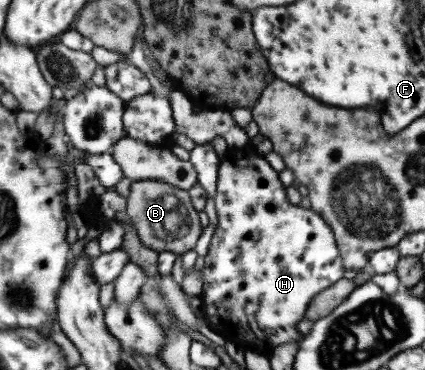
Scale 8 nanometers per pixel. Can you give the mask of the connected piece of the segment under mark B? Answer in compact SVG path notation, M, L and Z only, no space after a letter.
M155 179L132 181L129 189L127 214L145 246L159 252L172 252L175 256L195 248L203 226L198 221L198 210L192 204L190 191Z

